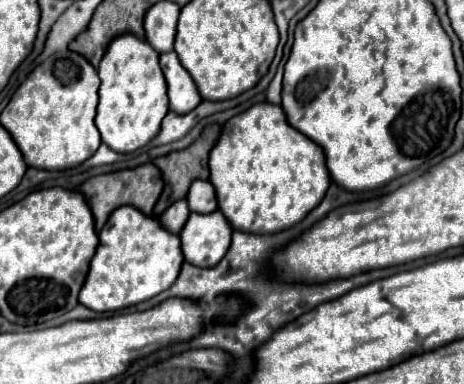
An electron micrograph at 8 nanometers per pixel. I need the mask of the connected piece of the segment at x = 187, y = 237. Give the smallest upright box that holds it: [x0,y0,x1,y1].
[180,211,232,267]

